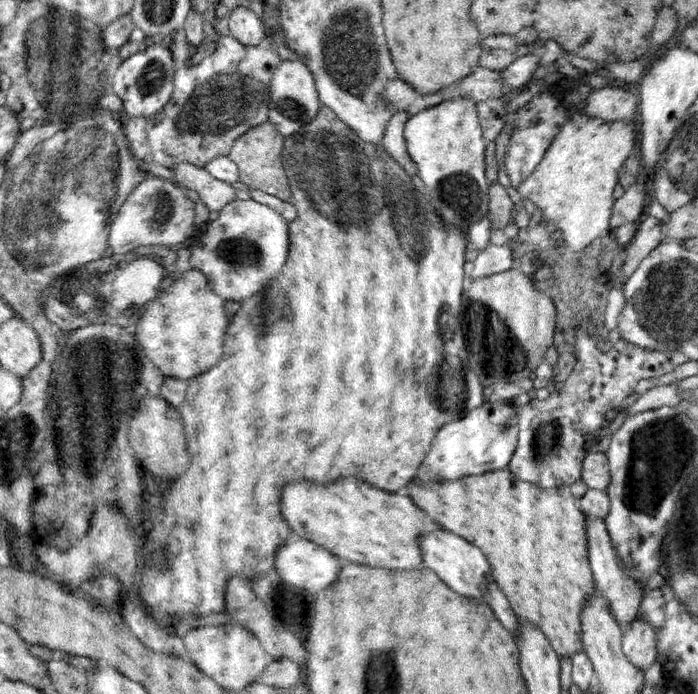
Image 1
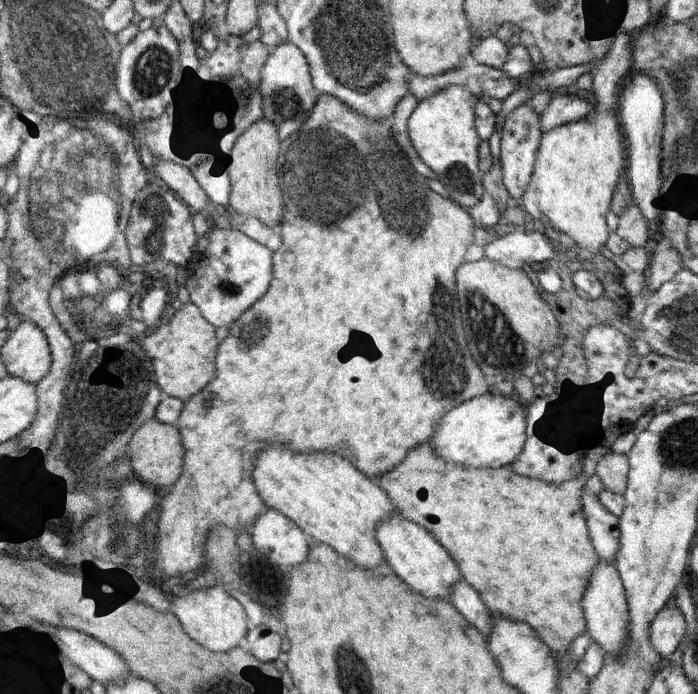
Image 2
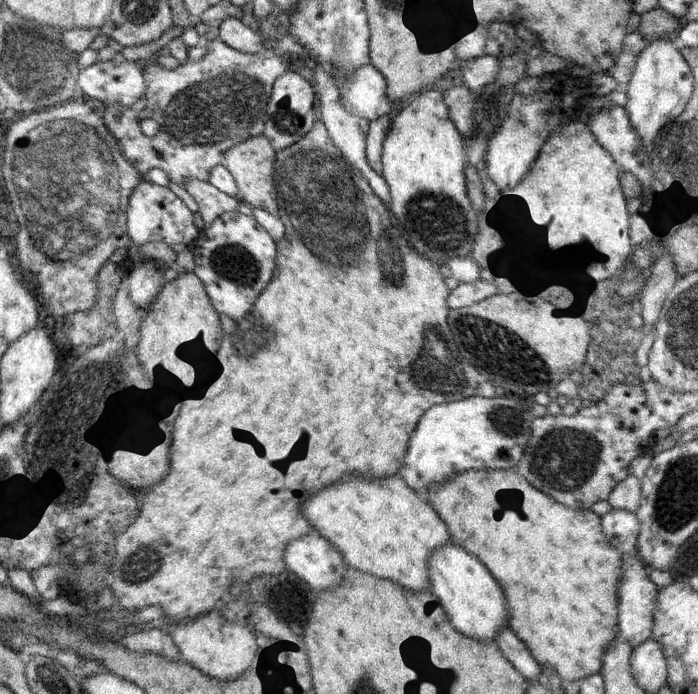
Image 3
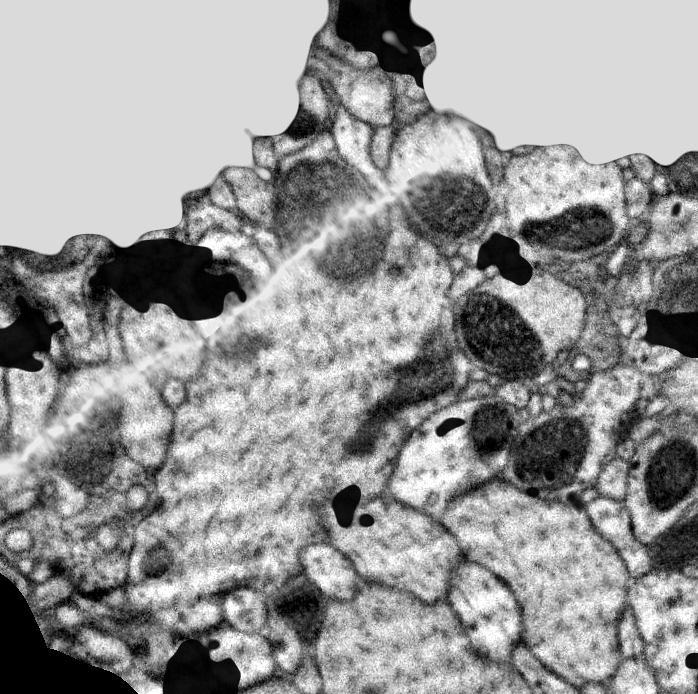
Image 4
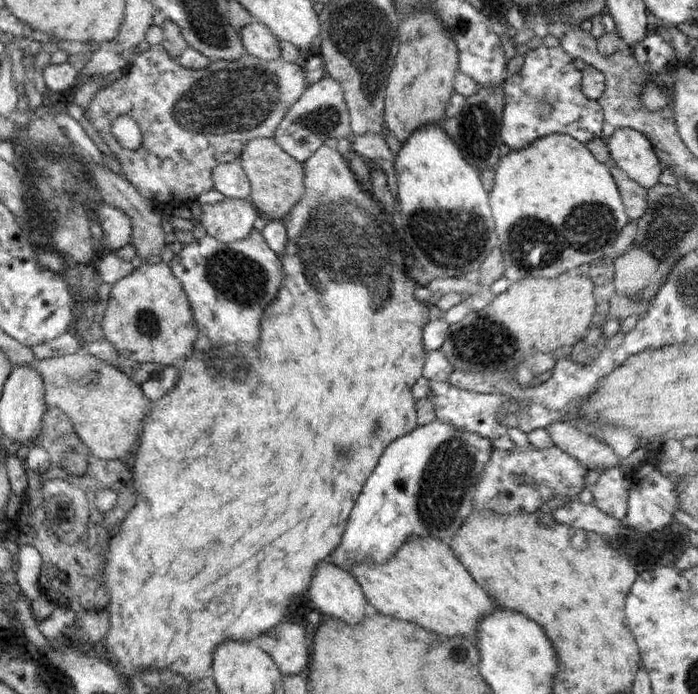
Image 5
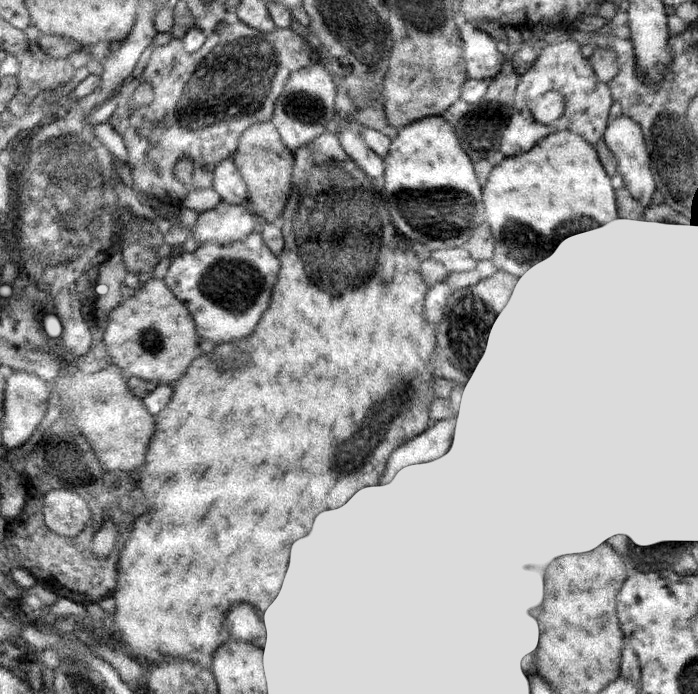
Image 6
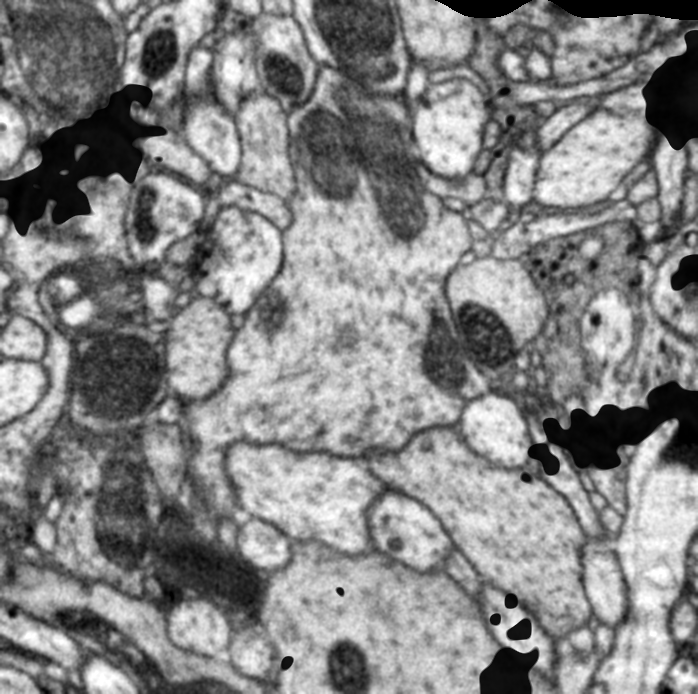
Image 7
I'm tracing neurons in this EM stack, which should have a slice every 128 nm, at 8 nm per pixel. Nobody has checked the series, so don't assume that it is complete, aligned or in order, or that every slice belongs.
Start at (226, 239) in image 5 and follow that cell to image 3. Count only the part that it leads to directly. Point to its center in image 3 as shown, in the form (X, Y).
(212, 202)

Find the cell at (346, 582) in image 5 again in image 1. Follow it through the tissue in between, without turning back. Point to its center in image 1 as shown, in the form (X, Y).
(300, 563)

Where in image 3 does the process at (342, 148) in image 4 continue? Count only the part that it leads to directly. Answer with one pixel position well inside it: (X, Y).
(335, 27)

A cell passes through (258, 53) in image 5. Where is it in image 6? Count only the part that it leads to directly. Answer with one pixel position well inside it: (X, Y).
(253, 11)

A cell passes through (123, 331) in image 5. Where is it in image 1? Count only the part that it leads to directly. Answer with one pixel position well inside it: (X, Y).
(180, 332)

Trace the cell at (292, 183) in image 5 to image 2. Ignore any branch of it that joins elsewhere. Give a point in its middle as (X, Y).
(253, 168)

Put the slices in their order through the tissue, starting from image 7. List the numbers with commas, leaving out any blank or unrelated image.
7, 2, 1, 3, 4, 6, 5

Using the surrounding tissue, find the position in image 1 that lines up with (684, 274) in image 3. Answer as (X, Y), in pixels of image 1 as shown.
(655, 251)

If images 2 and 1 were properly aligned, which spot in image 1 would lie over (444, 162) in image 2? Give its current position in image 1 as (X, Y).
(449, 170)

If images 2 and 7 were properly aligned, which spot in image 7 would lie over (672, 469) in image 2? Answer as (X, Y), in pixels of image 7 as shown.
(666, 493)

